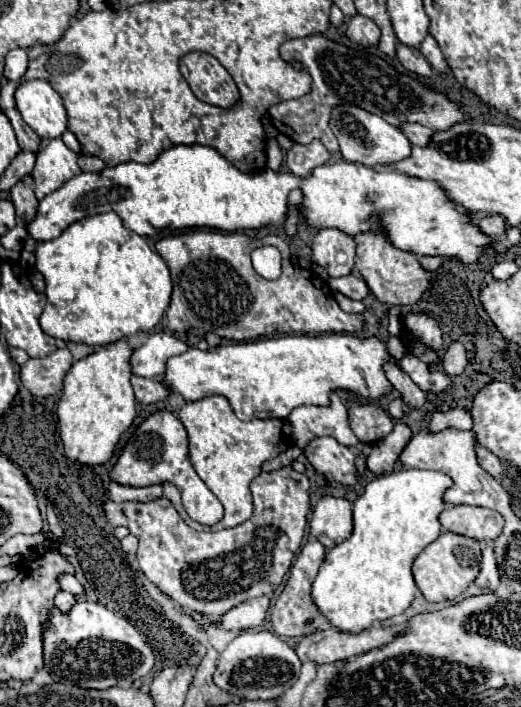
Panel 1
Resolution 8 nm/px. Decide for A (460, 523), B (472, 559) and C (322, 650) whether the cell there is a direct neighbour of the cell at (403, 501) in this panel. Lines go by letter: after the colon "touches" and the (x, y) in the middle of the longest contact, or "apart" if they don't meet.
A: touches (438, 519)
B: touches (415, 558)
C: touches (352, 633)

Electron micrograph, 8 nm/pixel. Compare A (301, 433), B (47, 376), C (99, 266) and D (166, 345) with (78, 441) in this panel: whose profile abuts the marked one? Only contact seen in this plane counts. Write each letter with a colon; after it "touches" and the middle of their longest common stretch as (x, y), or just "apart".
A: apart
B: touches (65, 376)
C: touches (111, 343)
D: touches (129, 363)

